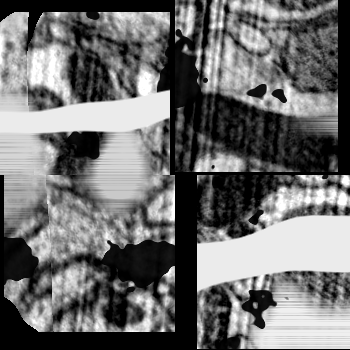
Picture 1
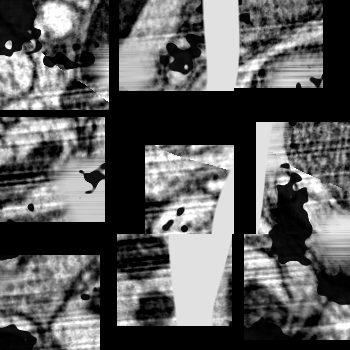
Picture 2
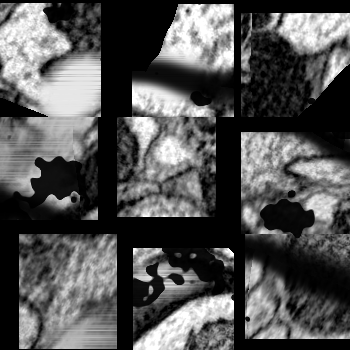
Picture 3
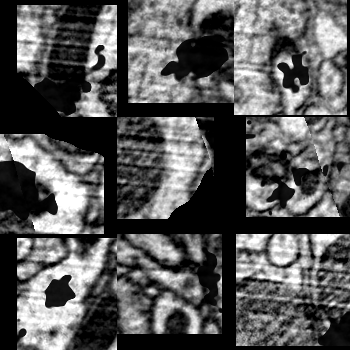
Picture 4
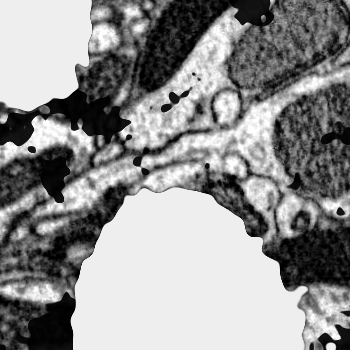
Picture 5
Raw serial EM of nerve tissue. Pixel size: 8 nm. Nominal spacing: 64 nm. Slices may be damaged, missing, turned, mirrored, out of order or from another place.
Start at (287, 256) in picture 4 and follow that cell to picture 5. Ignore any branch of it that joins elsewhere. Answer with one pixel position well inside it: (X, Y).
(227, 106)

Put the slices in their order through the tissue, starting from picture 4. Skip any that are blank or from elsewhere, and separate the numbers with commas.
4, 3, 1, 2, 5

